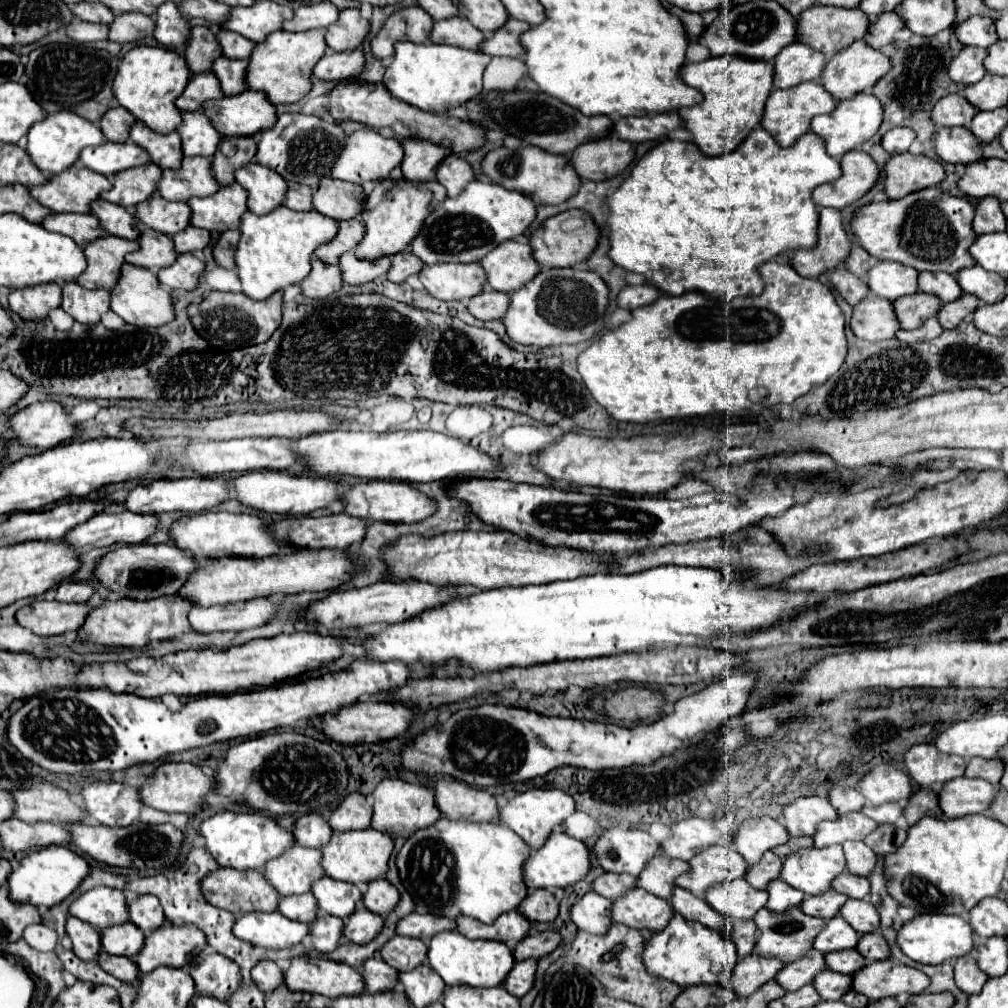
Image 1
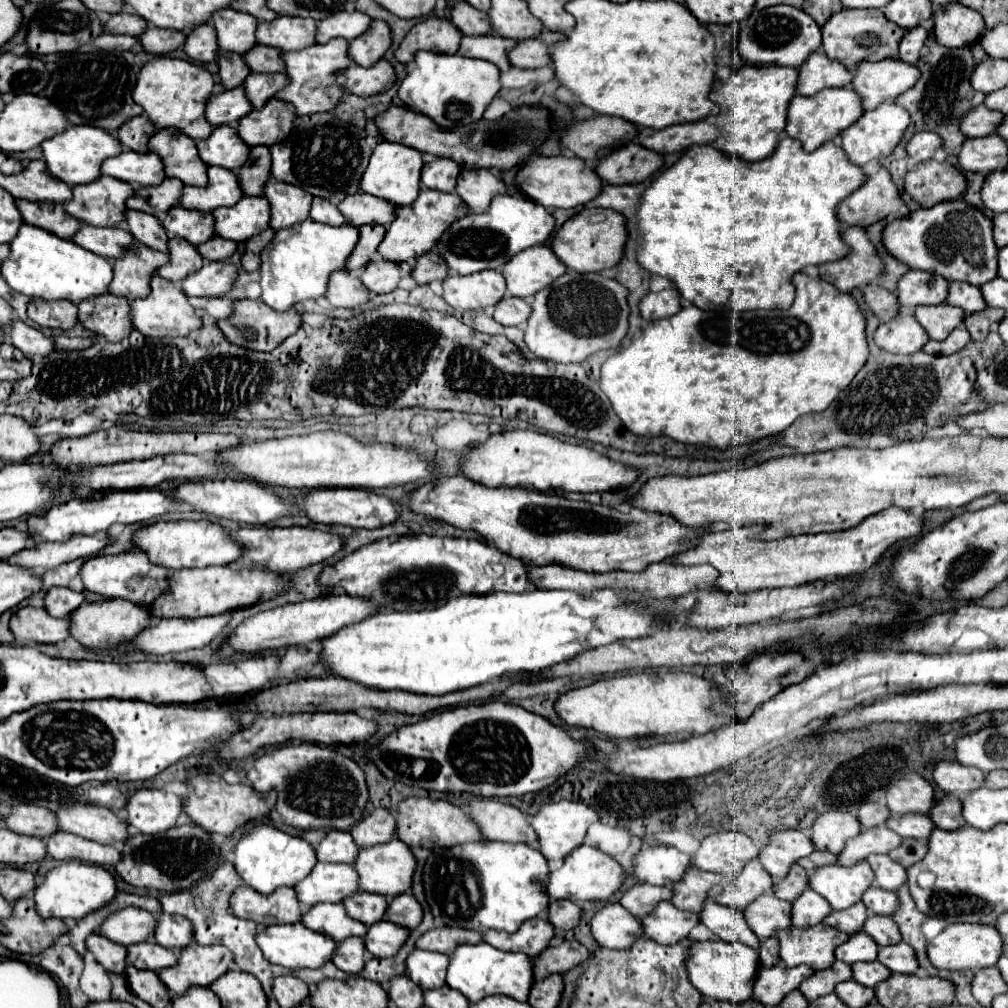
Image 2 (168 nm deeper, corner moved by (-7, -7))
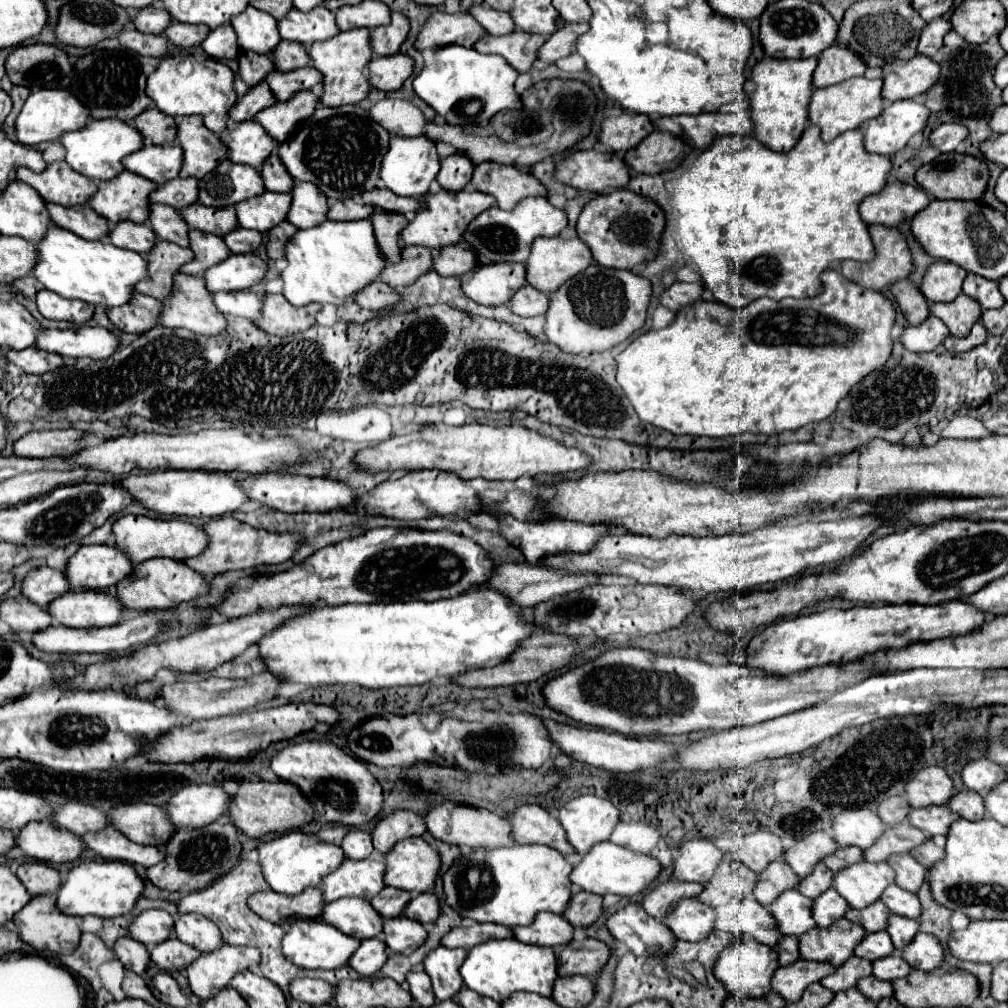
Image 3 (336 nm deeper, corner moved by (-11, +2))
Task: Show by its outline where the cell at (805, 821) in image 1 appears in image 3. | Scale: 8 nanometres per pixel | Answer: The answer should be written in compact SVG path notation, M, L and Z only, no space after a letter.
M868 808L844 810L832 822L832 832L838 846L870 848L882 834L886 824Z

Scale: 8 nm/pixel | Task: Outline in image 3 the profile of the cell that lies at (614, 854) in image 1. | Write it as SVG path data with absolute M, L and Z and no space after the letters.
M688 840L674 860L674 876L682 882L706 882L716 868L726 860L726 854L710 840Z

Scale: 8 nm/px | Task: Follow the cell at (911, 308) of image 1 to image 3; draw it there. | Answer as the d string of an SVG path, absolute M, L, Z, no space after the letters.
M960 294L958 300L954 300L954 302L930 304L930 312L948 326L952 336L958 336L958 338L968 336L972 324L976 324L982 316L980 304L966 294Z

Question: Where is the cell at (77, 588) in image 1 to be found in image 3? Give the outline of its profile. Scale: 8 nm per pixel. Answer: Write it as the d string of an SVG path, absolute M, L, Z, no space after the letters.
M40 566L30 570L22 580L22 594L38 604L40 608L48 608L52 600L66 594L70 590L66 576L60 570L54 570L50 566Z

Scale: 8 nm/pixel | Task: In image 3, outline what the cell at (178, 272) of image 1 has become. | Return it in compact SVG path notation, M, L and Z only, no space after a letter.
M230 254L224 262L210 268L204 278L210 292L230 292L256 286L266 276L266 272L268 264L258 254Z

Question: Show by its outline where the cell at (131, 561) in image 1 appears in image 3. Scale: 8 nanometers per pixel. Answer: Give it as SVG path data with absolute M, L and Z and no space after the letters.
M80 546L66 564L72 590L98 590L116 586L132 572L130 560L114 546Z

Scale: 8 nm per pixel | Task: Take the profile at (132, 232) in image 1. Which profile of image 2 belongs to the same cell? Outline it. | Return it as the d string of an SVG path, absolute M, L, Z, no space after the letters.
M126 211L126 227L136 241L144 243L150 249L166 253L166 231L154 215L142 211Z

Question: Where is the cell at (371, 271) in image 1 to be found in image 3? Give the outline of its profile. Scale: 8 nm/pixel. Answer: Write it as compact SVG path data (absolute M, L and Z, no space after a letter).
M404 246L402 250L402 262L390 264L380 280L390 284L392 288L404 288L408 284L414 284L422 274L426 274L432 268L432 254L424 246Z

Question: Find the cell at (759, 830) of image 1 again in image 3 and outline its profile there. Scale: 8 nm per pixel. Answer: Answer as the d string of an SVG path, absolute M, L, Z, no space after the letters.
M814 832L806 838L802 838L794 848L784 852L784 860L790 864L790 868L800 876L808 876L808 872L812 872L812 868L822 862L826 856L830 856L832 852L836 852L838 844L836 840L826 834L826 832Z

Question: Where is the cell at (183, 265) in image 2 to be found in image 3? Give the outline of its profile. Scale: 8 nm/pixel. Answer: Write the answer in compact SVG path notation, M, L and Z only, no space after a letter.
M190 230L190 248L196 254L196 258L180 268L180 272L184 274L204 274L208 268L224 262L230 256L230 250L220 236L196 230Z

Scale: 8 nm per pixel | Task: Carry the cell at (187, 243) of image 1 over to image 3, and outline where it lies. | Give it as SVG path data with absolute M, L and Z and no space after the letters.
M238 226L236 230L224 236L224 242L234 254L246 254L246 252L254 252L262 244L262 234L256 230L246 230Z

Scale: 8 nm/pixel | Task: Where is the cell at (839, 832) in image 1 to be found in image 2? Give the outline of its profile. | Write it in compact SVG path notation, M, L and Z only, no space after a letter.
M876 825L872 829L860 829L860 833L846 841L842 853L838 855L840 865L854 865L866 859L870 853L888 853L900 845L902 837L890 831L886 825Z

